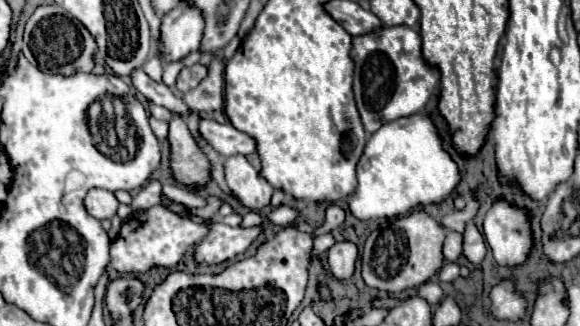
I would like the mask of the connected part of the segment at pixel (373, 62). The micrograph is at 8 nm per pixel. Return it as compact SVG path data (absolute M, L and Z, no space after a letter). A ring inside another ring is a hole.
M380 25L368 35L352 37L350 57L354 61L354 97L366 133L422 111L440 83L440 71L422 57L422 39L416 27Z

